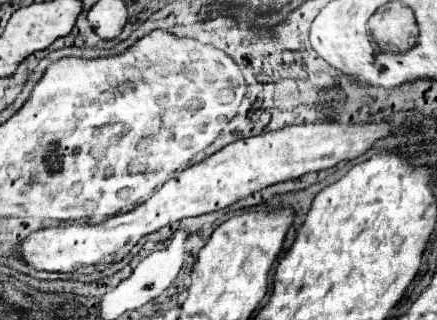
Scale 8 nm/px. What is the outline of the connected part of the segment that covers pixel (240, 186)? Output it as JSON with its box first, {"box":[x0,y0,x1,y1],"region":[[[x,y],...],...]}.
{"box":[16,120,392,274],"region":[[[380,120],[370,124],[338,124],[338,122],[294,124],[274,132],[244,138],[224,146],[210,158],[182,170],[180,174],[170,178],[154,196],[150,196],[134,210],[126,214],[116,214],[100,224],[74,224],[32,232],[18,244],[16,254],[20,260],[24,260],[36,270],[80,272],[80,274],[102,272],[110,264],[120,262],[140,238],[156,232],[158,228],[170,222],[222,210],[272,184],[290,178],[300,178],[308,172],[334,168],[340,162],[362,156],[374,146],[376,140],[386,138],[390,134],[392,124],[388,120]]]}

